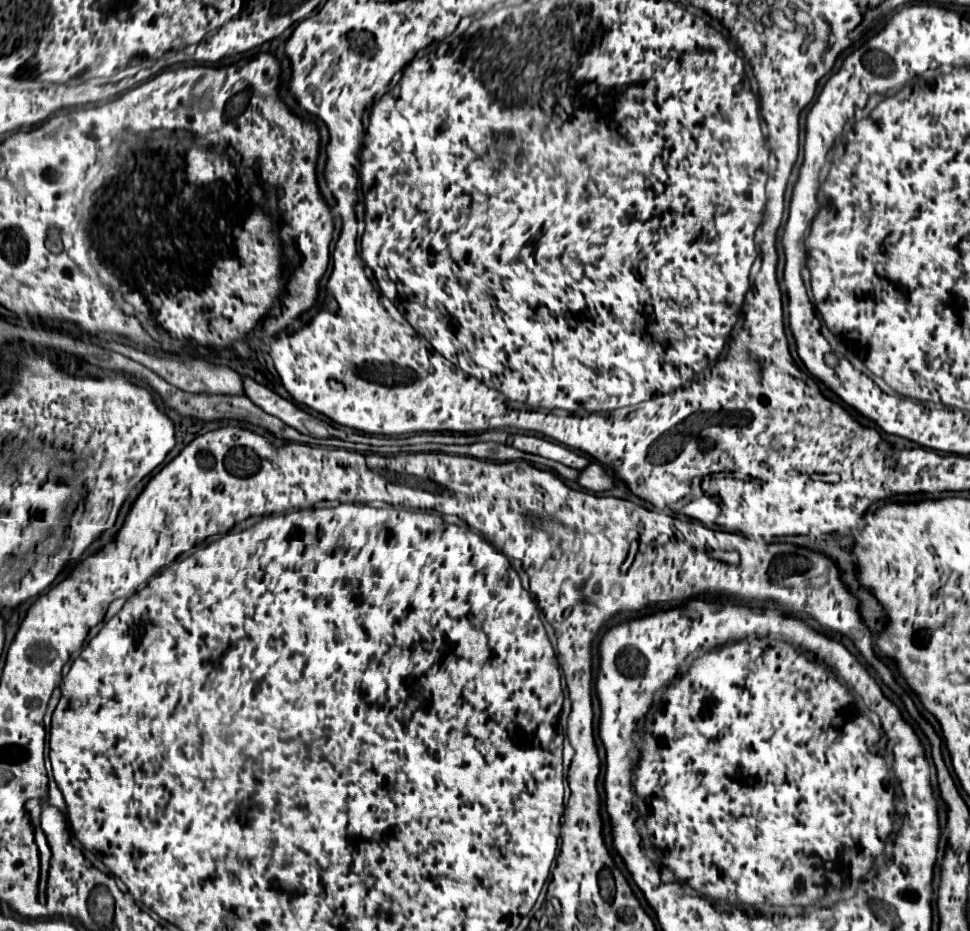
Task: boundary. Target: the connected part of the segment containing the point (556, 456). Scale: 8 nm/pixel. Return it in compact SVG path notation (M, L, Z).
M536 436L536 454L550 458L550 460L556 460L556 462L562 462L570 468L578 468L578 470L582 470L584 466L590 464L590 460L586 456L580 456L580 454L572 452L570 448L564 448L560 444L554 444L554 442L538 438L538 436Z

